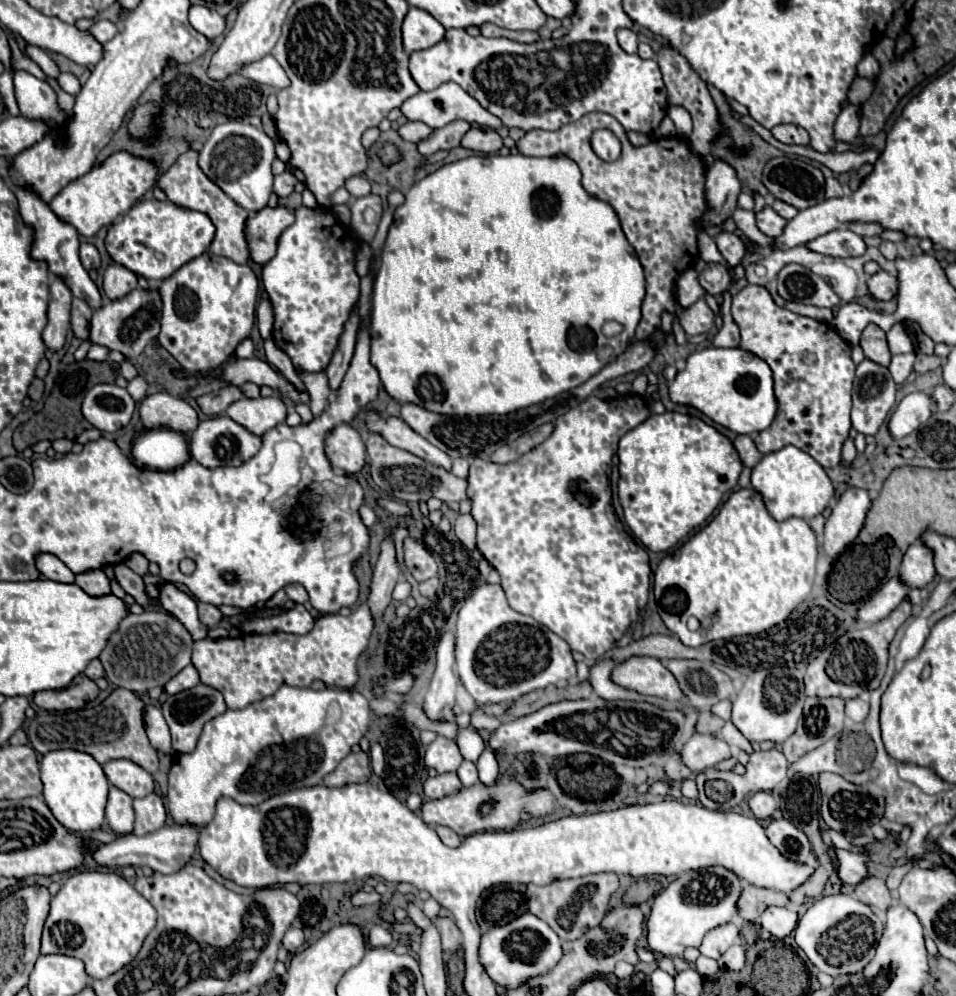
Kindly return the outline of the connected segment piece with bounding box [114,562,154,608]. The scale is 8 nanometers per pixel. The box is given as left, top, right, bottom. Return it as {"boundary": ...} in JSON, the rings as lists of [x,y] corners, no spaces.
{"boundary":[[[120,562],[120,564],[114,566],[114,574],[116,574],[116,580],[120,582],[120,586],[122,586],[140,606],[148,608],[148,606],[154,604],[154,600],[152,600],[152,598],[148,596],[148,592],[146,592],[146,586],[144,586],[142,576],[138,576],[136,572],[132,572],[124,562]]]}

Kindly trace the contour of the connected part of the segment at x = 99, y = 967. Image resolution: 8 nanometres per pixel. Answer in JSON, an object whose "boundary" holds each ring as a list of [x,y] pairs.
{"boundary":[[[78,872],[70,876],[58,894],[52,898],[52,908],[42,932],[42,954],[66,954],[80,958],[86,964],[88,976],[98,980],[98,974],[114,974],[136,958],[142,948],[144,938],[156,924],[154,906],[136,892],[122,876],[116,872]]]}

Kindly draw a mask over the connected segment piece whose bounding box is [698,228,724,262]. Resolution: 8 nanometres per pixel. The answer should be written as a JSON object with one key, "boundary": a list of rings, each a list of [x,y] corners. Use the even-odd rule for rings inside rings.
{"boundary":[[[698,228],[698,248],[700,248],[700,258],[704,262],[724,262],[722,254],[718,252],[714,238],[710,238],[704,230]]]}

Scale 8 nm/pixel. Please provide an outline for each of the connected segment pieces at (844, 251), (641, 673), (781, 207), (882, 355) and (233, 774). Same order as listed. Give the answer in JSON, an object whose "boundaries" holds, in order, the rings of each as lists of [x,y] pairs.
{"boundaries":[[[[832,230],[820,238],[814,238],[808,246],[816,252],[836,256],[836,258],[862,256],[866,252],[866,244],[862,236],[854,234],[852,230]]],[[[632,656],[624,662],[618,662],[612,670],[612,682],[626,690],[634,690],[646,696],[658,696],[670,702],[684,698],[676,678],[660,660],[650,656]]],[[[778,198],[770,200],[770,206],[772,206],[780,216],[784,216],[784,218],[788,218],[788,220],[792,220],[792,218],[798,214],[798,210],[796,210],[794,206],[790,206],[790,204],[786,204],[786,202],[780,202]]],[[[868,324],[860,336],[860,346],[866,354],[868,360],[876,362],[876,364],[882,364],[882,366],[888,366],[890,364],[890,348],[888,348],[888,342],[886,342],[886,332],[876,326],[876,324]]],[[[280,686],[276,694],[258,700],[242,710],[226,710],[224,714],[206,722],[196,750],[192,754],[178,754],[168,772],[168,814],[176,824],[196,826],[202,830],[214,816],[216,798],[228,796],[244,806],[258,806],[270,796],[290,790],[318,786],[330,774],[350,748],[366,734],[370,718],[368,700],[354,690],[340,688],[292,688]]]]}

